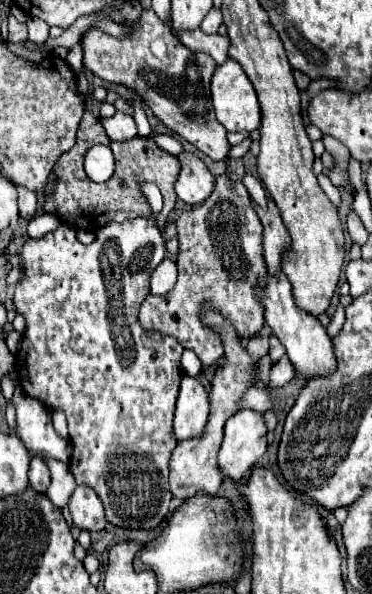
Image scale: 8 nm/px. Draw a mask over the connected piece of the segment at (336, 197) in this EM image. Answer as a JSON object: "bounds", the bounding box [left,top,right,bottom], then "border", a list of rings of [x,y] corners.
{"bounds":[318,178,342,208],"border":[[[318,178],[318,184],[320,188],[324,190],[324,194],[330,198],[330,202],[340,208],[340,202],[342,202],[342,196],[340,196],[340,190],[330,182],[330,178]]]}

